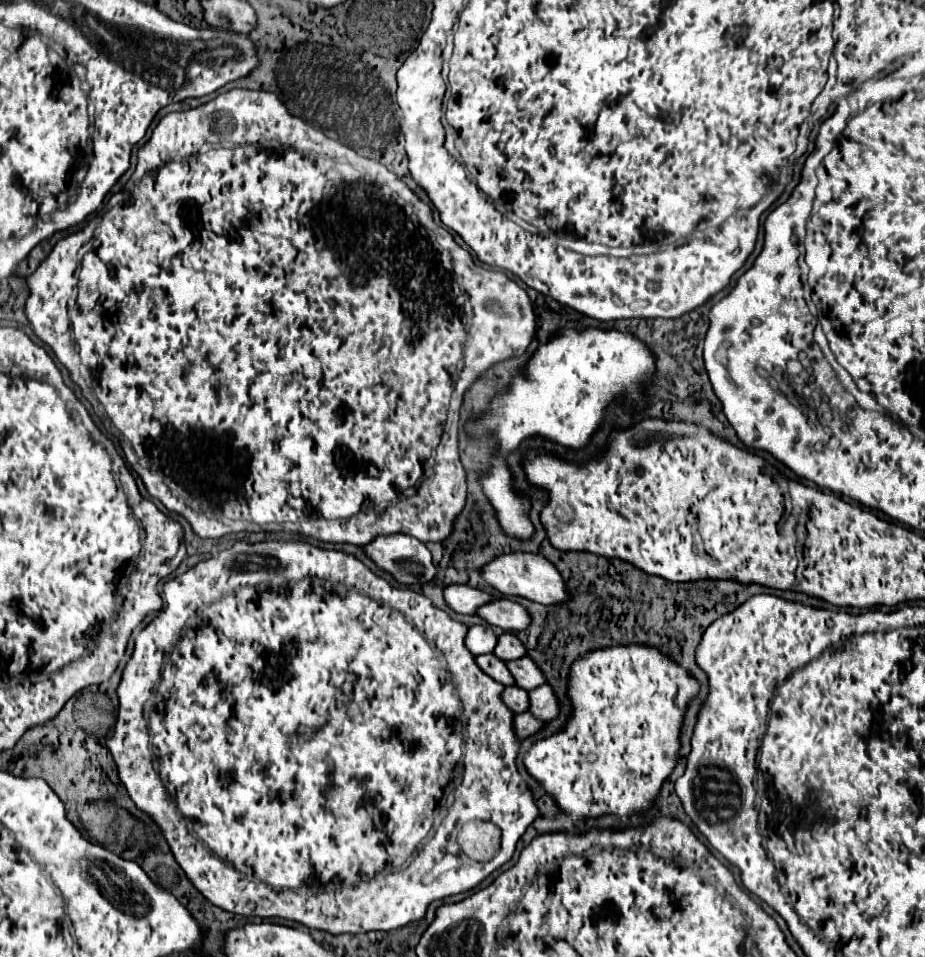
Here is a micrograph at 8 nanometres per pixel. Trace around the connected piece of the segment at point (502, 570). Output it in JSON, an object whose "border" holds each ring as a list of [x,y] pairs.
{"border":[[[510,553],[496,557],[484,567],[484,579],[504,595],[518,595],[542,605],[558,605],[570,597],[558,569],[546,557],[534,553]]]}

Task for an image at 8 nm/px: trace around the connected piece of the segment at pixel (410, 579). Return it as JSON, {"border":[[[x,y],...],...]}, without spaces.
{"border":[[[396,533],[388,537],[376,537],[364,547],[366,555],[384,571],[394,575],[398,583],[404,585],[424,585],[436,577],[436,567],[432,563],[432,553],[422,541],[414,537]]]}

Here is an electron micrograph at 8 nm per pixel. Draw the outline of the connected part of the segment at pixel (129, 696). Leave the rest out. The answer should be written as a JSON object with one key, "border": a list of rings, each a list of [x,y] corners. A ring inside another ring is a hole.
{"border":[[[262,541],[254,545],[236,543],[230,549],[220,551],[216,557],[200,561],[186,573],[166,581],[162,585],[162,601],[164,605],[160,613],[140,631],[134,641],[130,671],[126,671],[126,667],[122,671],[122,681],[118,685],[116,725],[112,737],[106,739],[106,749],[110,751],[118,777],[134,805],[158,825],[176,863],[182,867],[190,883],[212,905],[244,917],[282,917],[332,935],[392,931],[408,925],[410,921],[422,919],[432,901],[474,889],[512,857],[518,839],[538,817],[538,807],[532,791],[516,769],[520,741],[514,733],[514,713],[500,697],[504,685],[484,675],[484,671],[476,665],[474,655],[464,645],[464,637],[468,633],[464,623],[450,619],[448,613],[434,607],[432,601],[422,593],[392,587],[388,581],[374,575],[354,555],[346,555],[344,551],[324,551],[304,541]],[[446,653],[454,653],[454,683],[446,673]],[[152,689],[156,691],[154,701],[150,697]],[[452,775],[460,775],[460,778],[452,782]],[[448,783],[454,786],[456,799],[450,808],[445,809],[440,799],[445,796],[444,787]],[[472,819],[488,819],[502,831],[502,849],[486,863],[470,859],[456,843],[456,833],[466,821]],[[364,841],[374,841],[376,849],[364,851]]]}

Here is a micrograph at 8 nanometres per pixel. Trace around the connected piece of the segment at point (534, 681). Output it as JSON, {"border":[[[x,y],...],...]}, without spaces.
{"border":[[[520,657],[520,659],[510,661],[506,665],[508,665],[510,673],[514,675],[516,685],[522,687],[522,689],[526,689],[526,691],[532,691],[532,689],[536,689],[536,687],[540,687],[540,685],[546,683],[544,673],[540,673],[538,665],[530,657]]]}

